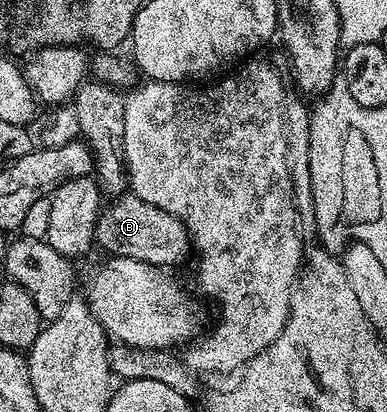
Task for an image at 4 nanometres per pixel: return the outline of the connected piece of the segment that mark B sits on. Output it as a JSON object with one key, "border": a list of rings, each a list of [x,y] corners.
{"border":[[[126,193],[114,198],[113,203],[104,208],[97,216],[97,237],[95,240],[98,248],[102,247],[113,257],[134,259],[150,263],[156,267],[173,269],[176,263],[181,263],[191,255],[191,240],[189,231],[171,213],[159,209],[155,205],[147,205],[138,195]]]}

